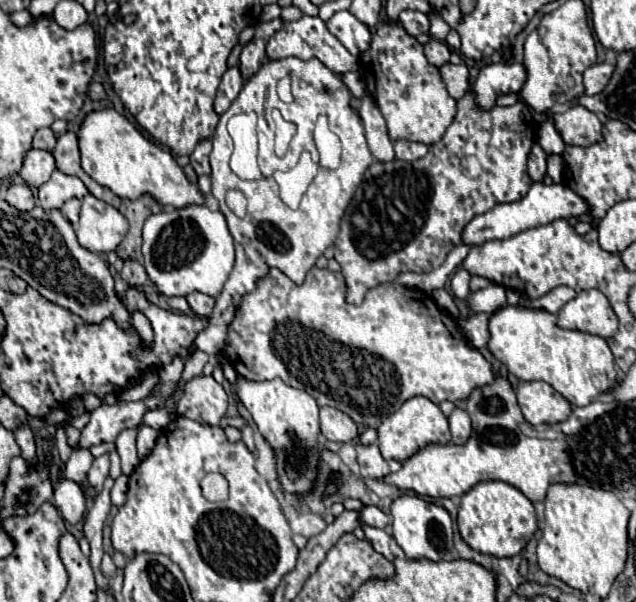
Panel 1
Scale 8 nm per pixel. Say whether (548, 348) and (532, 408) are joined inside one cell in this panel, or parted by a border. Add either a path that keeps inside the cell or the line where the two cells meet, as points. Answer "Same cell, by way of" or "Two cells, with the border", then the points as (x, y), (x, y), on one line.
Two cells, with the border (517, 381), (543, 380), (545, 383), (549, 383), (555, 391), (561, 393), (573, 407)

